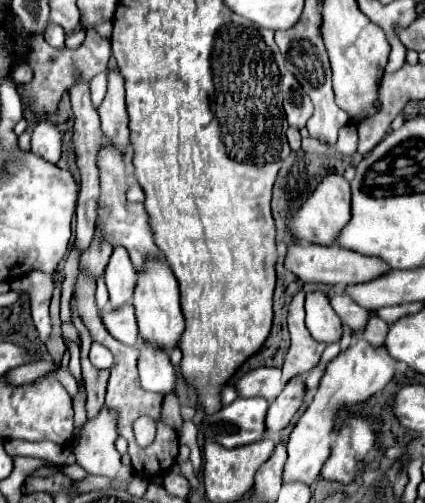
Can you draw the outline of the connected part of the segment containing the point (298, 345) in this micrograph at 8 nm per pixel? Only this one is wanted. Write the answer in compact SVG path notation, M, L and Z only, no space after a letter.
M298 292L288 304L288 330L292 346L284 358L282 384L292 380L294 376L308 374L320 362L320 356L326 348L324 342L318 342L310 336L304 324L304 292Z

